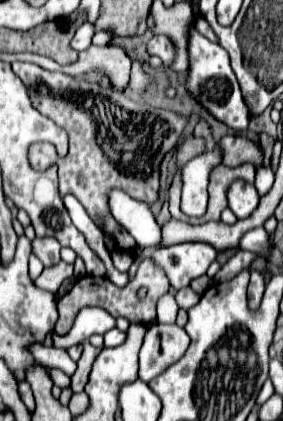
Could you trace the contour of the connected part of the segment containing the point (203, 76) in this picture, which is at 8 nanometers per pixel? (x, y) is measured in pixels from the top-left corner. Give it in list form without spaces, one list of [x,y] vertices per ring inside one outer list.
[[[192,30],[188,52],[190,52],[190,76],[188,76],[190,94],[200,104],[204,104],[220,122],[228,124],[234,130],[246,130],[250,124],[250,110],[242,98],[240,86],[230,68],[230,58],[226,50],[220,44],[210,42],[202,34],[198,34],[198,30]]]

